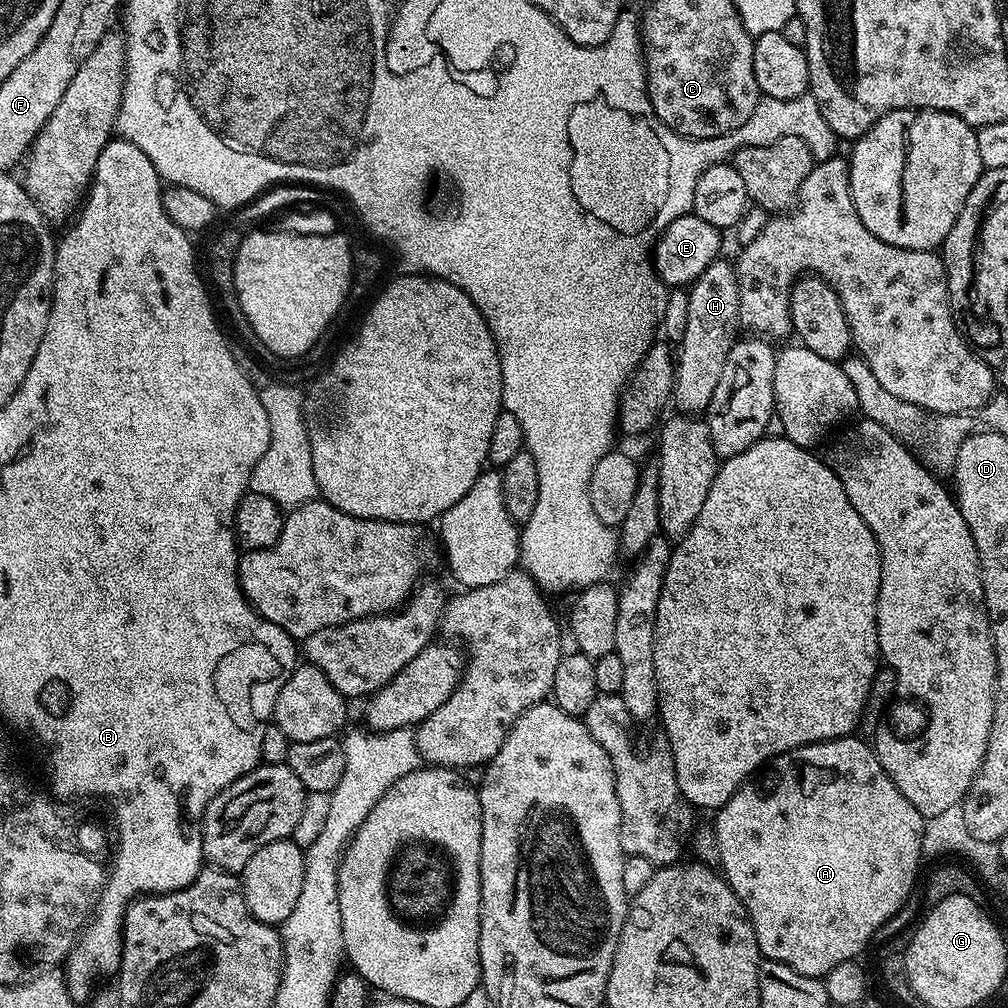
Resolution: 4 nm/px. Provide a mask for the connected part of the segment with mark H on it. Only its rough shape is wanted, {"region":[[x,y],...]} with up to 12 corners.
{"region":[[735,263],[690,286],[674,404],[714,398],[740,324]]}

